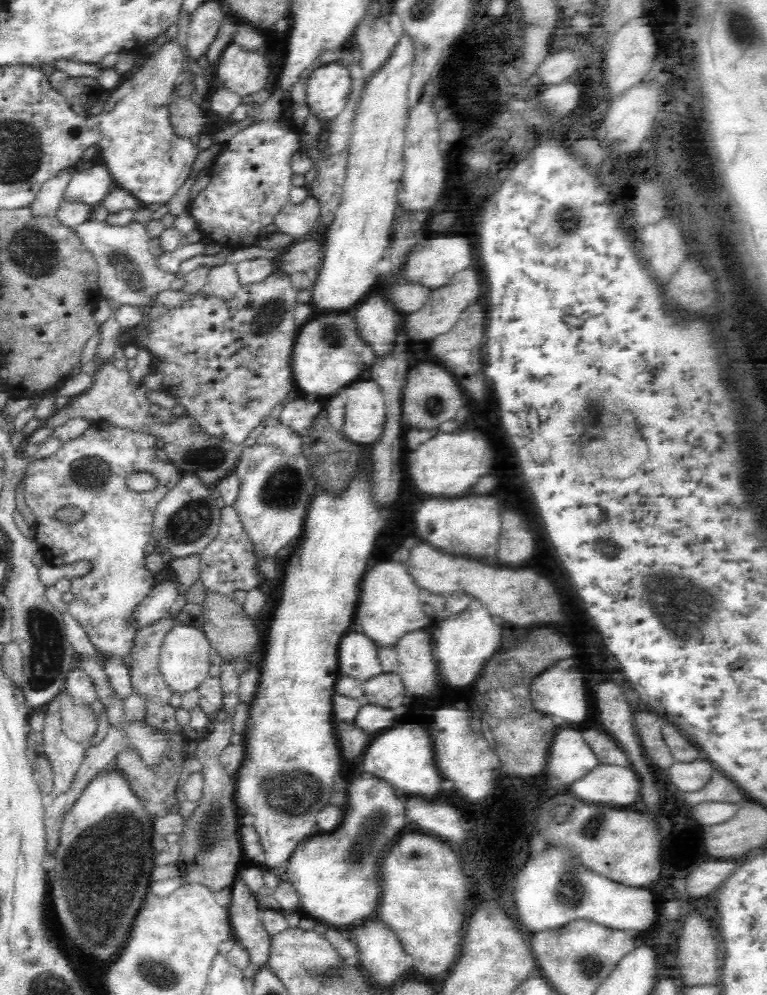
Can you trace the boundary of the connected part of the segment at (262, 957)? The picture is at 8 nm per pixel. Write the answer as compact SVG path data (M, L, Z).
M236 876L228 906L233 937L249 954L249 967L257 972L269 959L271 935L262 924L257 896Z

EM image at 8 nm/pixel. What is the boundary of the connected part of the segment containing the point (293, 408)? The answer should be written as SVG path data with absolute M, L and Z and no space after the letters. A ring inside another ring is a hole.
M296 397L296 400L283 406L277 422L290 428L292 432L303 435L313 425L314 418L320 410L320 402L306 402Z

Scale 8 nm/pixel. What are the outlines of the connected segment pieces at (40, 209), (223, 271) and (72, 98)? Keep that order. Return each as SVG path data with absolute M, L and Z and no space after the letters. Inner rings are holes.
M72 167L62 170L60 174L56 174L54 178L50 178L50 180L45 182L40 193L30 206L32 215L53 217L57 206L63 202L64 190L66 190L68 181L71 179L74 171L76 171L76 168Z
M235 263L216 264L209 268L206 286L200 293L212 293L221 299L229 299L240 285Z
M90 76L69 77L58 84L59 91L72 106L75 114L87 117L94 106L94 102L100 98L99 80Z

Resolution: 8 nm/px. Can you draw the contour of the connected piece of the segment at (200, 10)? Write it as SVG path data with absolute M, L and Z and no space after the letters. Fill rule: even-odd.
M214 1L200 4L191 14L186 45L191 59L198 61L201 56L206 55L224 20L226 14L222 12L222 6Z

